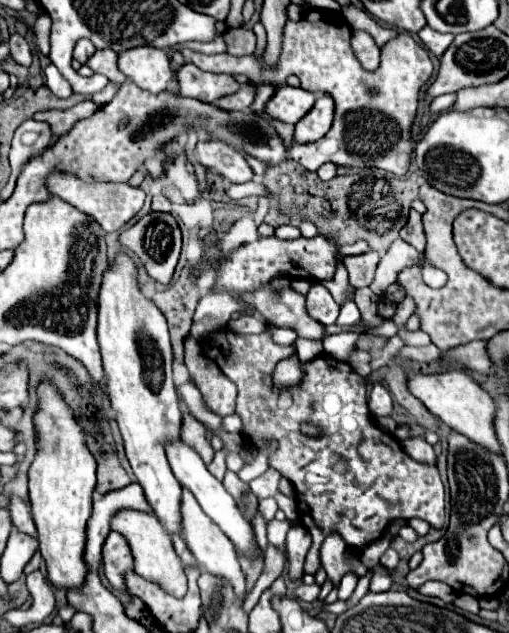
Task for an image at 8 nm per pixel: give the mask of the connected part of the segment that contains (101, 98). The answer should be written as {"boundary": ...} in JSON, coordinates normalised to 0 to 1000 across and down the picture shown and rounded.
{"boundary":[[[210,133],[198,145],[191,145],[191,148],[183,148],[179,155],[183,155],[183,161],[191,164],[191,167],[202,167],[202,164],[210,164],[222,152],[226,152],[226,145],[230,145],[230,133]]]}

